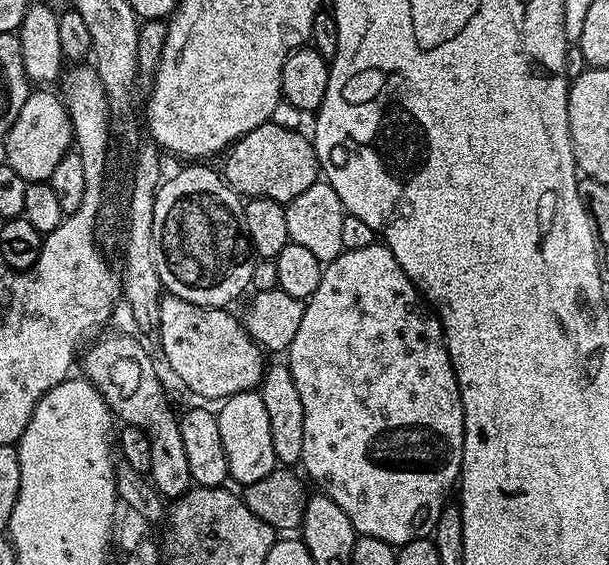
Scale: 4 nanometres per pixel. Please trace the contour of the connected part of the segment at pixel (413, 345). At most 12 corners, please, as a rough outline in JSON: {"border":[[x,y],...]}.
{"border":[[382,242],[285,352],[301,467],[359,535],[428,538],[463,469],[439,317]]}

